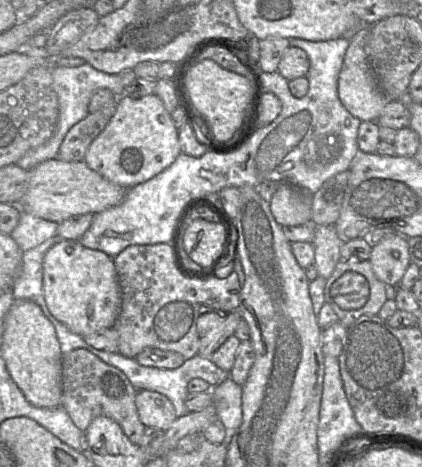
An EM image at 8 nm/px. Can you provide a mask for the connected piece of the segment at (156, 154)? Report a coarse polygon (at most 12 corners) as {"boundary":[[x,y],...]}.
{"boundary":[[157,94],[118,97],[83,161],[124,188],[181,153]]}

